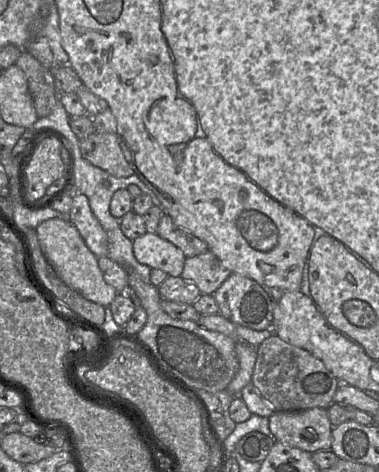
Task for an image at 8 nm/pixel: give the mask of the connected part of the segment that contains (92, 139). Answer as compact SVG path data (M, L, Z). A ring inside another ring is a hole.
M95 131L79 141L83 158L92 165L118 178L126 178L134 174L125 158L117 133Z

